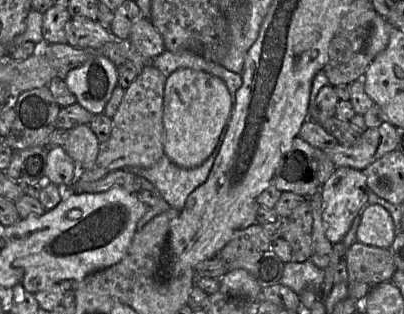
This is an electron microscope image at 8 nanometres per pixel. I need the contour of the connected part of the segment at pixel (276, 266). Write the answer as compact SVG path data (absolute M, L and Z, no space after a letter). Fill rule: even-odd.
M259 223L237 229L216 256L222 259L227 271L247 270L261 288L280 283L285 266L272 250L271 241Z

